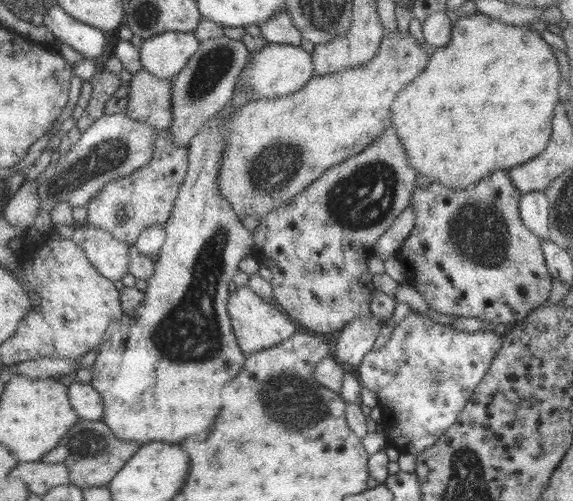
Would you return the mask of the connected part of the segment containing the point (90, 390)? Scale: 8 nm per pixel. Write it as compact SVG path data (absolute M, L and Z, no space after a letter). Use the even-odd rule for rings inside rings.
M74 382L68 388L70 402L78 417L90 421L104 417L102 396L89 383Z

